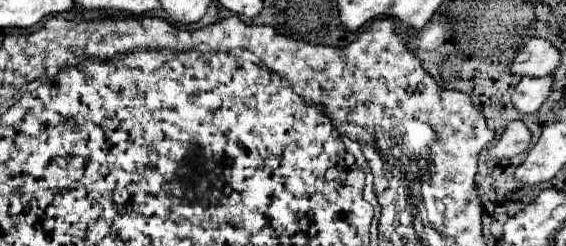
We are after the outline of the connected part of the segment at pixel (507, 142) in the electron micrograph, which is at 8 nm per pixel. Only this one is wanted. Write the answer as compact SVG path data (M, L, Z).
M515 120L507 124L501 140L493 148L487 150L487 156L489 158L511 158L511 156L525 152L529 144L531 144L529 128L521 120Z

